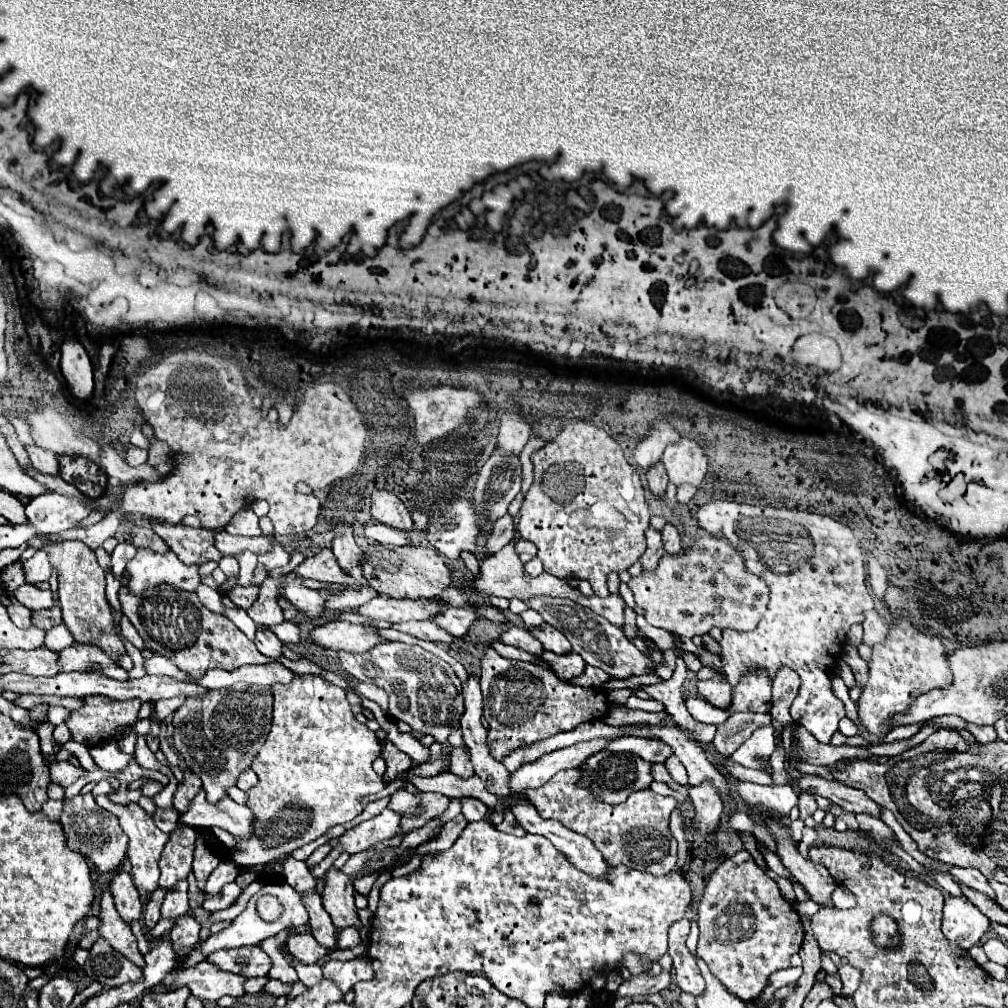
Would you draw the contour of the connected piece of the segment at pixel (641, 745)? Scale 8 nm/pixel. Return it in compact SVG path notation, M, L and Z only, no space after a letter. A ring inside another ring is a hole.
M627 736L627 738L617 738L611 742L611 746L607 746L607 750L615 750L615 752L635 752L639 754L643 760L655 764L655 762L665 762L673 750L669 746L665 746L663 742L651 740L651 738L637 738L637 736Z

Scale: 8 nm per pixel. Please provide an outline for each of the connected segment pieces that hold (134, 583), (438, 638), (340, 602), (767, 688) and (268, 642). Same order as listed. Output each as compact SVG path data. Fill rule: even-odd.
M139 548L135 558L127 562L127 572L131 574L129 586L133 592L143 592L159 584L173 584L181 590L193 592L199 584L199 566L183 564L173 552L153 552L149 548Z
M409 620L409 622L403 622L403 624L395 624L393 628L395 630L401 630L401 632L407 632L407 634L411 634L415 638L429 640L429 642L445 642L445 644L451 644L451 642L457 640L453 634L449 634L443 628L439 628L433 620L423 620L423 622Z
M343 590L341 594L329 594L327 598L327 610L345 610L345 612L355 612L361 604L369 602L373 596L377 596L375 590Z
M765 670L747 672L733 688L727 712L761 712L771 710L771 676Z
M259 626L257 628L257 634L255 634L255 646L257 650L263 654L263 656L269 656L269 658L279 658L281 656L281 640L265 626Z

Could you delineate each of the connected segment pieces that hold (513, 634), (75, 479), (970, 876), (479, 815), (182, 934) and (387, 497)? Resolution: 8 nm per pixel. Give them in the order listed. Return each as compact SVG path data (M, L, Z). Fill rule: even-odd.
M509 626L503 636L501 636L501 642L505 644L511 644L515 648L521 648L525 652L531 652L531 654L543 654L545 648L539 640L535 640L527 628L517 628L517 626Z
M57 456L59 476L73 484L87 498L101 498L107 488L107 474L85 456Z
M951 866L949 872L953 874L955 880L965 882L967 886L971 886L971 888L987 894L991 900L995 900L995 892L993 892L993 888L989 886L989 880L987 880L979 870L975 870L975 868L957 868L957 866Z
M463 798L461 804L461 814L467 818L467 822L483 820L483 816L487 814L487 806L475 798Z
M181 916L177 920L177 924L173 926L173 930L169 932L169 938L171 938L171 944L173 944L173 950L177 954L179 960L185 960L193 946L199 942L199 924L195 918L189 918L189 916Z
M375 490L371 494L371 516L387 526L399 528L399 530L411 530L413 520L405 504L389 490Z

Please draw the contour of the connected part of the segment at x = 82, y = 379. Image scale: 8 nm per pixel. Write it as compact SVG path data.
M67 336L61 344L61 370L73 396L89 398L93 394L91 360L75 336Z

